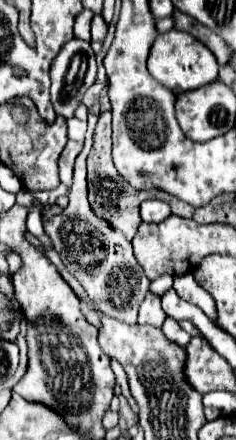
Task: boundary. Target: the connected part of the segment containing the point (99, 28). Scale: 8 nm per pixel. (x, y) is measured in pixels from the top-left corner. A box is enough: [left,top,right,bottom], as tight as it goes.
[91,16,107,42]

